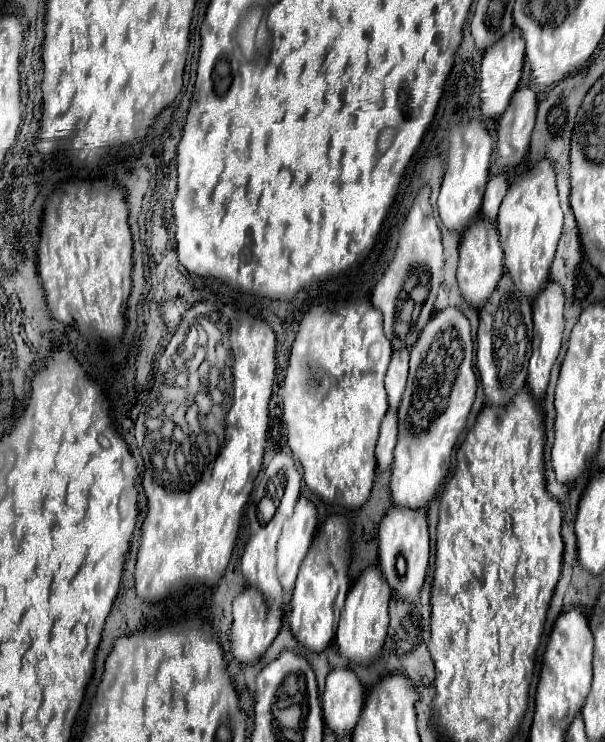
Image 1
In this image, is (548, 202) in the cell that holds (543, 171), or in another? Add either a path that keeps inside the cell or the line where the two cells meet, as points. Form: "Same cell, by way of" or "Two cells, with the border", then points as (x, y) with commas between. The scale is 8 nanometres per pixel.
Same cell, by way of (549, 186)

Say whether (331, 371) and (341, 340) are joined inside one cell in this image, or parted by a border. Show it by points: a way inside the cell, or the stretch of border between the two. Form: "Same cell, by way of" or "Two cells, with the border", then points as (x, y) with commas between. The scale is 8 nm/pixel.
Same cell, by way of (337, 351)

